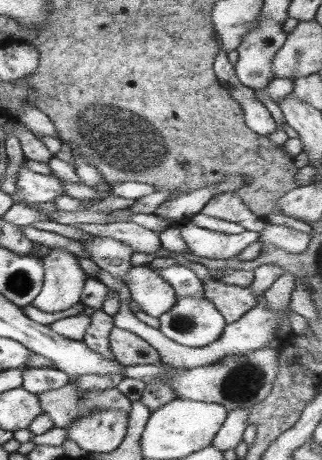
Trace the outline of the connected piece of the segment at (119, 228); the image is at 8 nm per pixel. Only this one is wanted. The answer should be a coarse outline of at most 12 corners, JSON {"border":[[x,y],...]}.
{"border":[[135,224],[71,226],[92,236],[113,238],[134,252],[157,254],[157,232]]}

